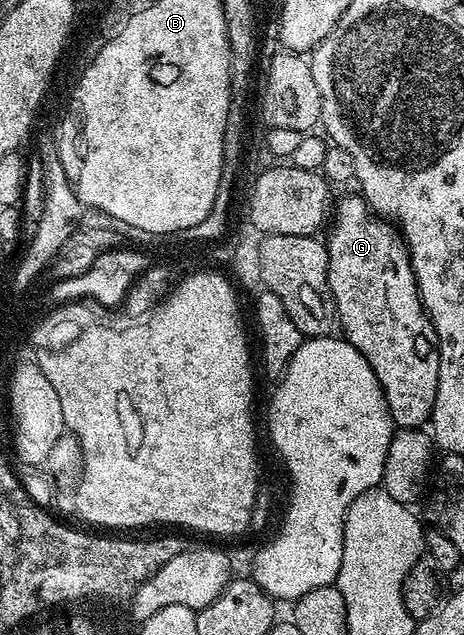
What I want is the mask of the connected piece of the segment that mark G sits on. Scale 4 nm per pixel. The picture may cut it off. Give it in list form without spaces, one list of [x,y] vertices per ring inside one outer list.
[[[363,194],[344,195],[336,203],[336,216],[332,219],[332,232],[326,238],[328,249],[328,290],[331,306],[334,308],[334,319],[340,322],[343,338],[348,340],[366,361],[370,361],[370,369],[374,369],[374,377],[382,385],[382,393],[386,397],[388,411],[392,415],[393,424],[397,428],[423,428],[426,421],[432,418],[432,406],[434,397],[438,393],[438,365],[440,364],[440,350],[436,344],[436,330],[430,321],[423,303],[420,302],[420,293],[416,290],[416,275],[412,272],[412,260],[408,258],[408,245],[404,241],[403,235],[387,218],[375,214],[371,207],[368,206],[368,200]]]

